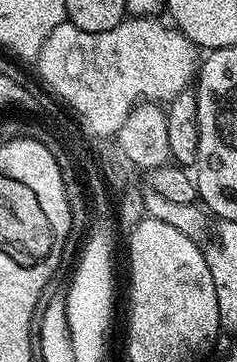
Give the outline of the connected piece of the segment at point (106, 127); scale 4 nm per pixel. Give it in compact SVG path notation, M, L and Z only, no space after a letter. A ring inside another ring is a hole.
M128 16L120 25L113 27L113 31L81 31L81 27L77 27L72 21L64 20L57 27L53 27L53 31L45 39L45 43L41 47L37 58L37 66L39 65L39 77L44 81L46 88L58 89L63 97L67 98L67 104L76 108L74 116L89 132L95 137L111 137L114 138L119 132L121 123L125 123L125 119L129 116L129 111L133 111L135 105L141 105L144 101L153 101L156 103L170 103L173 98L181 91L185 91L196 80L197 70L201 64L200 50L188 39L183 33L175 28L174 24L168 23L166 20L159 21L155 17L136 17Z

